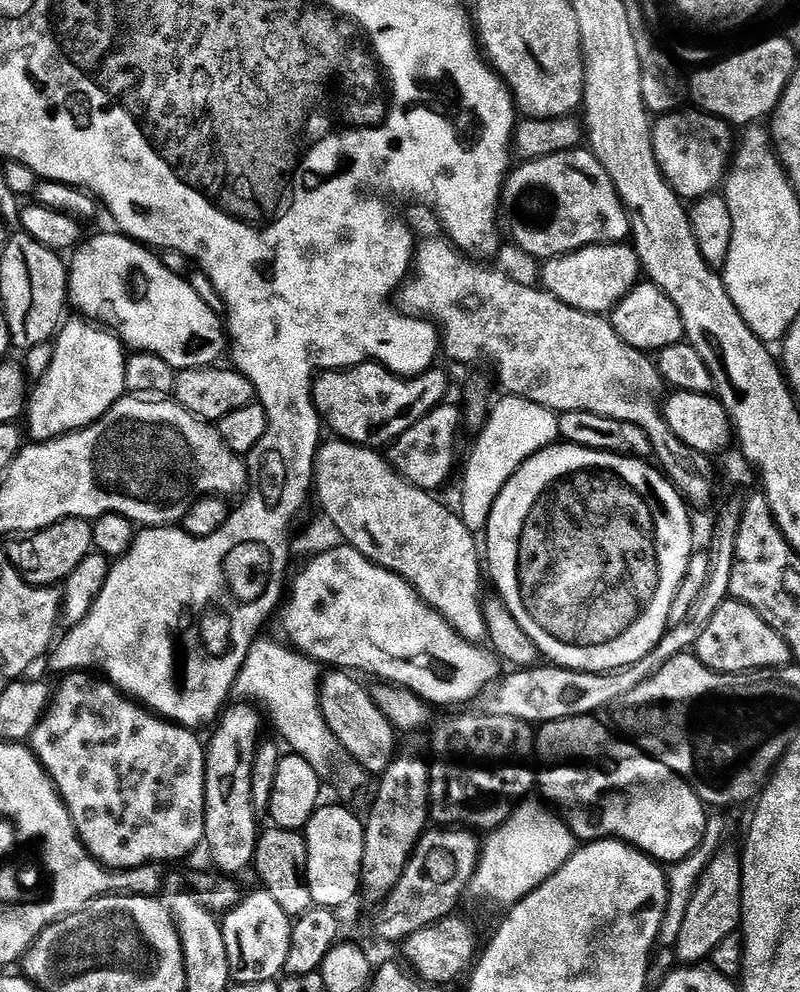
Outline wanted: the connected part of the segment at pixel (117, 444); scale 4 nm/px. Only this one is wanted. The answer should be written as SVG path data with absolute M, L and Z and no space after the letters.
M136 394L125 395L111 410L89 428L81 428L78 432L70 432L66 436L60 436L57 440L41 440L39 442L28 442L23 445L20 453L12 464L9 465L4 477L4 528L8 532L20 532L16 534L31 534L41 532L43 528L54 526L63 520L86 520L95 522L100 516L120 515L132 521L136 526L144 528L167 528L176 526L183 521L185 514L192 507L197 498L233 498L248 484L248 472L250 468L244 464L237 453L226 446L219 427L215 423L202 420L190 410L172 398L141 398Z

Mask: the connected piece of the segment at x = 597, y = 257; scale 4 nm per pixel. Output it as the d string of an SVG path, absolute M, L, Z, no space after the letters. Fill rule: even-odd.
M631 243L595 244L553 260L543 261L539 283L554 298L582 310L603 316L620 307L641 283L642 267L639 254Z

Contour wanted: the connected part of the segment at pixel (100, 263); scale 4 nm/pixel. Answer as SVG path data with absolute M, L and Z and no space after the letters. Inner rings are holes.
M123 234L115 235L116 236L96 236L88 245L85 243L83 247L71 257L73 260L70 260L68 287L70 289L71 299L74 301L74 304L80 307L79 315L107 328L109 332L119 336L121 341L123 341L129 349L135 350L137 353L148 352L152 356L162 358L162 362L166 362L173 370L211 369L213 366L219 365L221 363L219 360L224 356L224 347L229 347L230 344L229 337L226 335L226 324L222 319L221 313L210 310L210 306L206 306L206 302L202 302L202 298L198 298L198 290L194 290L191 279L185 278L179 272L171 272L171 270L164 265L163 259L161 259L155 251L149 250L145 245L141 244L139 240L132 240L129 236Z

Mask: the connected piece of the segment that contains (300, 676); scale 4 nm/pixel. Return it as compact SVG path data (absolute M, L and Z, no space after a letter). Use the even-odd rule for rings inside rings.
M257 639L234 686L232 696L240 702L266 704L272 708L275 704L312 704L320 703L322 668L311 656L296 651L287 643L276 640Z

